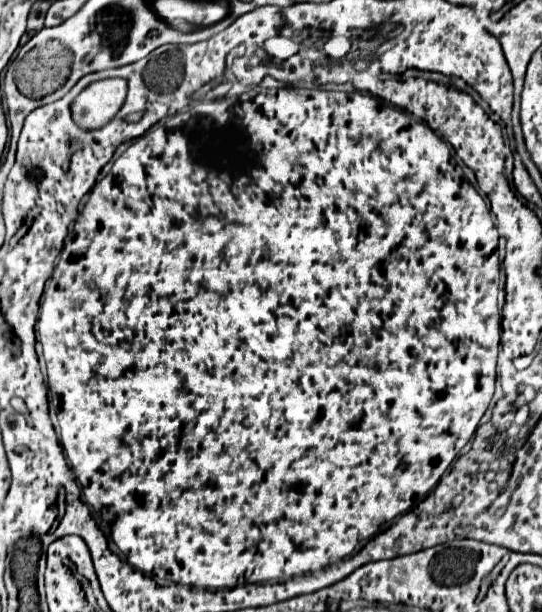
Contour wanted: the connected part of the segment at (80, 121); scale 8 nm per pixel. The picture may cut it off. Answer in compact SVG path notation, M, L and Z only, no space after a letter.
M105 79L91 83L75 97L71 105L75 123L85 129L103 127L121 109L125 95L127 95L125 79Z

